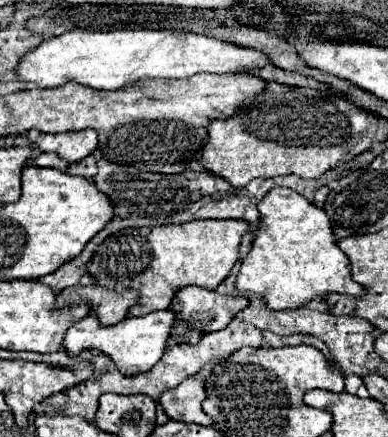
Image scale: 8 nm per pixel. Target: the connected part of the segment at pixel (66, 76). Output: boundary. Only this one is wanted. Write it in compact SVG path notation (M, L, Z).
M72 30L48 38L22 56L18 76L40 88L76 82L96 90L118 90L144 78L190 78L200 72L252 72L270 64L270 56L252 48L222 42L212 36L174 30Z

